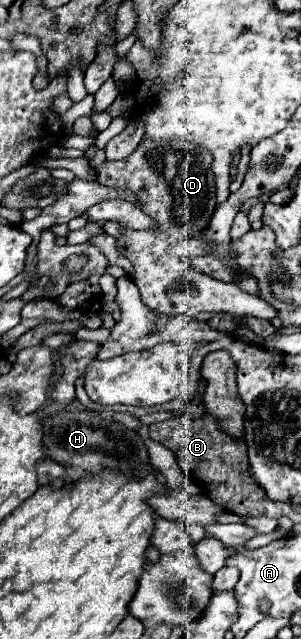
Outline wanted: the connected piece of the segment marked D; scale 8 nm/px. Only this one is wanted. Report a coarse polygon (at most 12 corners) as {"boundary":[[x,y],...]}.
{"boundary":[[142,138],[106,160],[158,230],[120,226],[118,252],[156,314],[276,318],[264,300],[166,256],[216,210],[202,144]]}

